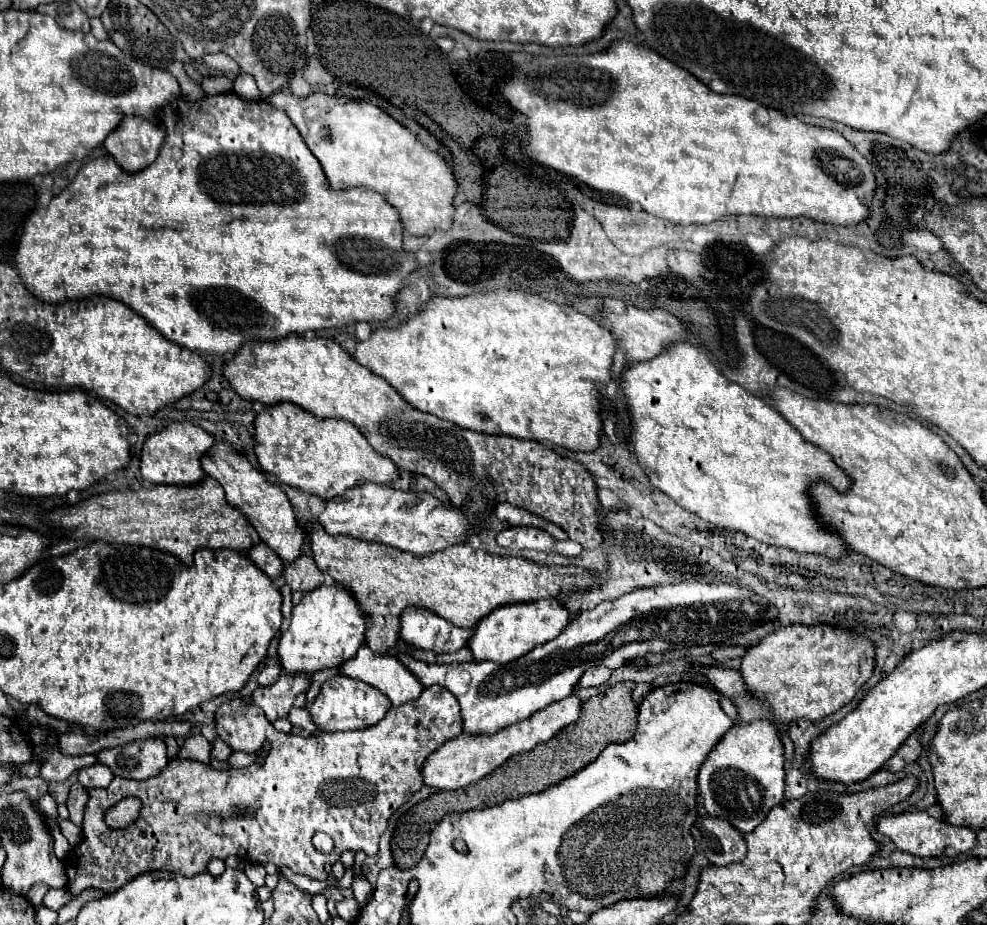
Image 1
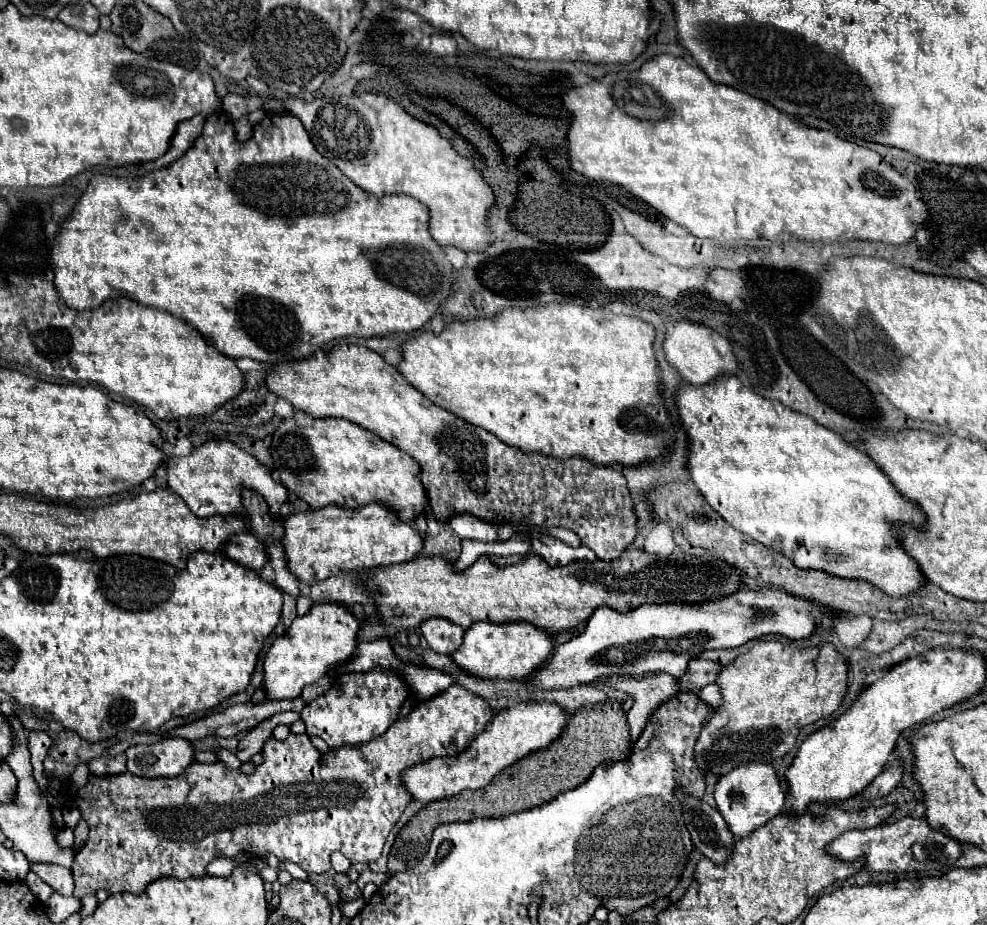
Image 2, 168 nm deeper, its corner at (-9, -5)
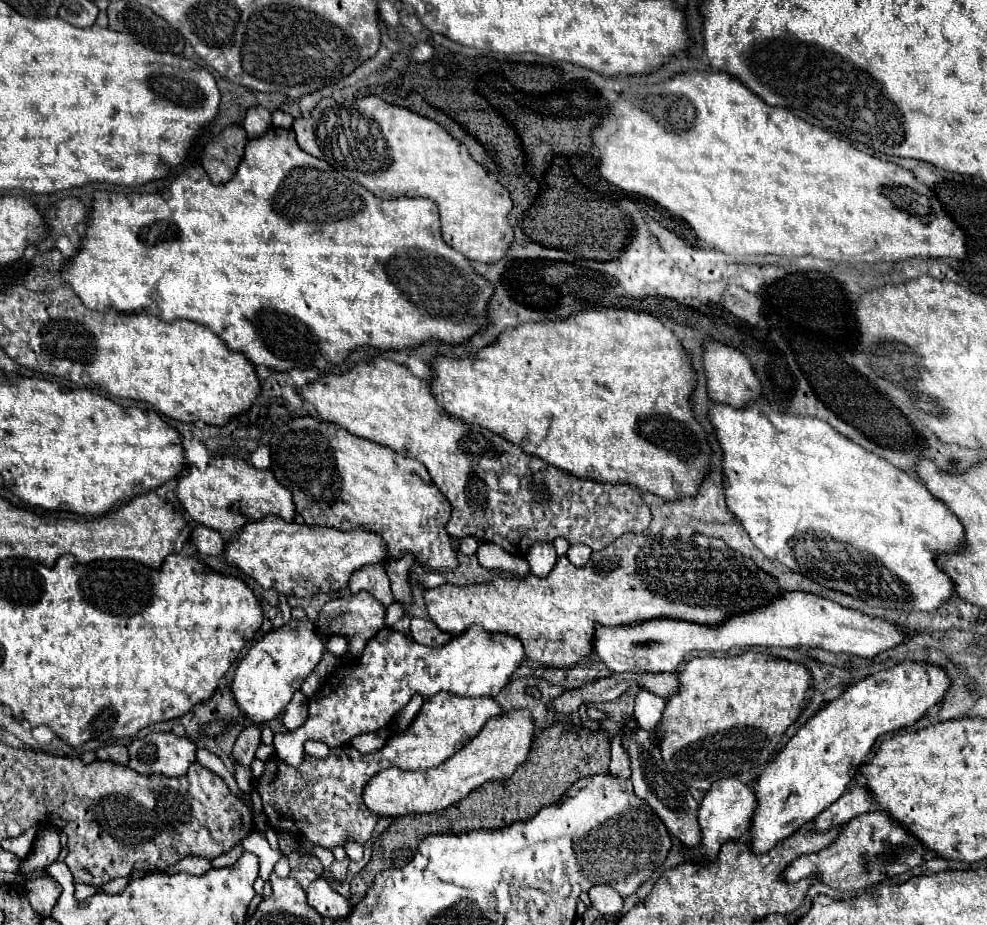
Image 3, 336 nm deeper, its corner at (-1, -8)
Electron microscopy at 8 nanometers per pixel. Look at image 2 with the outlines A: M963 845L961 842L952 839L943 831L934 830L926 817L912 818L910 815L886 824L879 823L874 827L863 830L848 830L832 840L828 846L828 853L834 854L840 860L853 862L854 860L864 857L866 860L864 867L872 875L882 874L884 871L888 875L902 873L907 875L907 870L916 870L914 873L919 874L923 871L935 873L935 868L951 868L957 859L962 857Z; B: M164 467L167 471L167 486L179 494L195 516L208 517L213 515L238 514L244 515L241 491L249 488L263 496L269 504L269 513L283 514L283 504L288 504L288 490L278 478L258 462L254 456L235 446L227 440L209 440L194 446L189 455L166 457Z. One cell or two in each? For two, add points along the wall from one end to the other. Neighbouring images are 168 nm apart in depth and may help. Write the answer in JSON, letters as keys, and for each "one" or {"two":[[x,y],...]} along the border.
{"A":"one","B":"one"}

